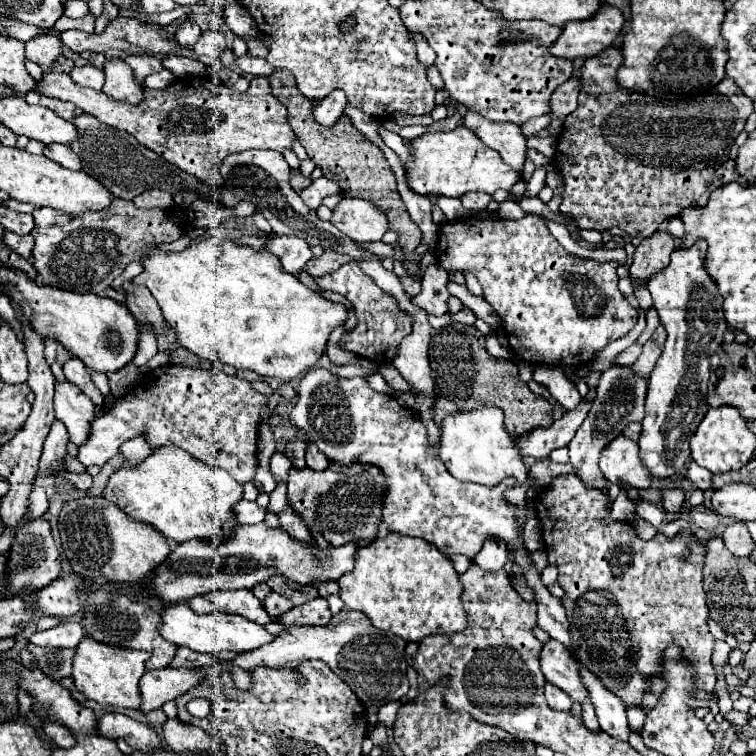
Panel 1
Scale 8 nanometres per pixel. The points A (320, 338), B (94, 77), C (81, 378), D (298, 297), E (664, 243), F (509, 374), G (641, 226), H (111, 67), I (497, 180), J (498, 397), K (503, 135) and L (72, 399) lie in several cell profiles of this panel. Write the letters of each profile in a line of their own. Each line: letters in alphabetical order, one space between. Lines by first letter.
A D
B
C
E
F J
G
H
I
K
L

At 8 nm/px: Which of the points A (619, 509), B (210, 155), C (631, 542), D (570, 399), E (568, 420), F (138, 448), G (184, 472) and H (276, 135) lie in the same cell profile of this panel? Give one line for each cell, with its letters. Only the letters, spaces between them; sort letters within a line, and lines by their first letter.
A
B H
C
D
E
F
G

